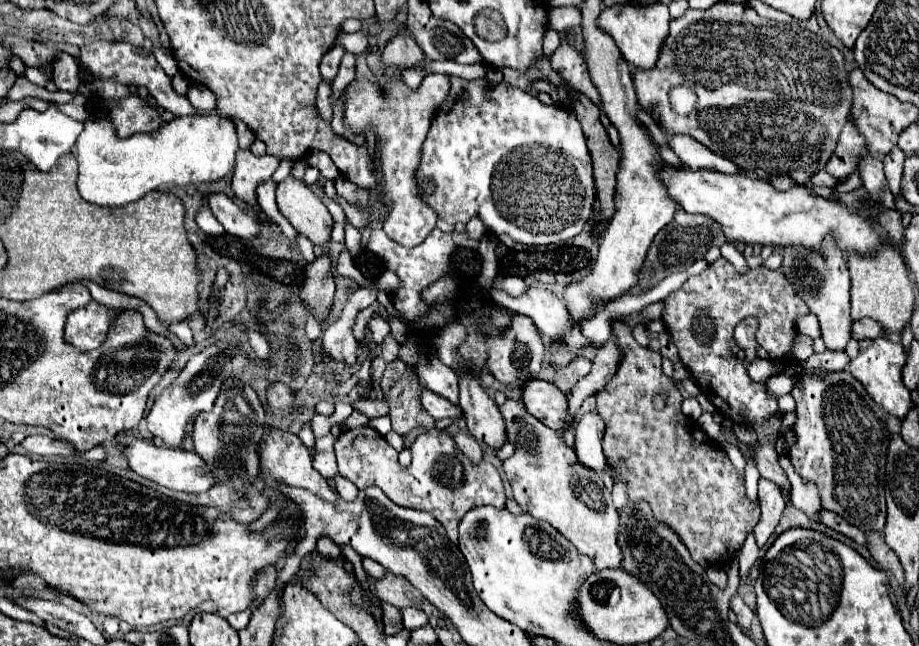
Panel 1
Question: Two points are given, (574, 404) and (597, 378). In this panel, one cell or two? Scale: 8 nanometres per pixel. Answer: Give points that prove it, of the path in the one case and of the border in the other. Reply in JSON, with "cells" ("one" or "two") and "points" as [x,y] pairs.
{"cells":"one","points":[[584,391]]}

